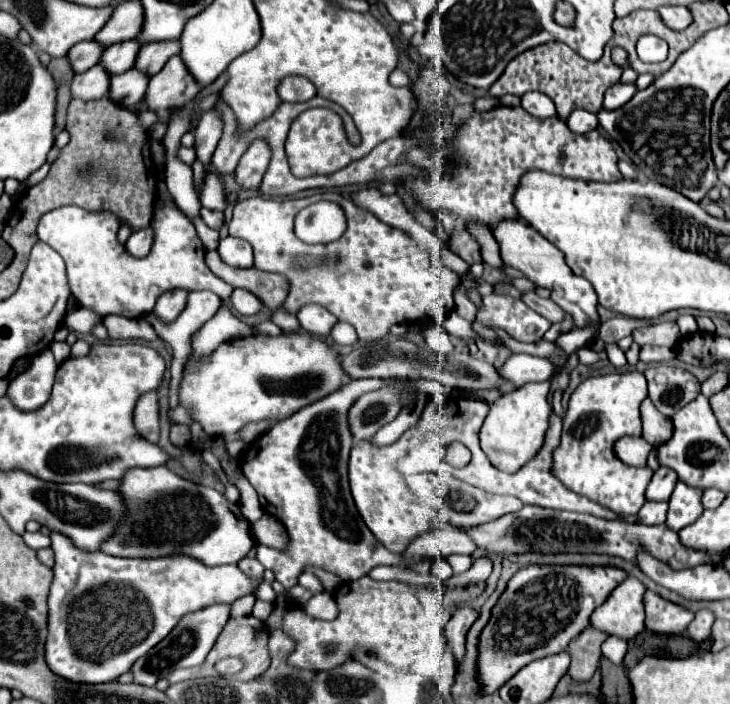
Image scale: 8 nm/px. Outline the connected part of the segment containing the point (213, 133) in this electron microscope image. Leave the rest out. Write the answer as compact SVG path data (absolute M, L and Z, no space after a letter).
M213 109L207 111L199 119L199 125L195 129L195 151L197 151L197 161L201 161L205 165L205 169L209 169L213 151L221 137L221 129L223 129L221 119Z

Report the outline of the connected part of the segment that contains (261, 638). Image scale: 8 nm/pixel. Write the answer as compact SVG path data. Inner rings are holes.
M247 615L247 617L237 617L237 619L229 619L229 623L225 625L225 629L221 631L217 643L215 643L213 649L209 651L205 663L201 663L201 667L177 669L177 671L173 671L173 673L169 675L167 681L169 681L169 683L177 683L177 681L195 679L195 677L211 677L211 675L217 675L215 663L221 661L221 659L227 659L227 657L237 657L237 659L241 659L241 661L245 663L243 669L241 669L237 675L233 675L233 677L237 677L237 679L241 679L241 681L255 679L255 677L259 677L259 675L269 667L269 663L271 663L271 657L269 657L269 651L267 651L267 637L269 637L267 627L265 627L259 619L255 619L255 617L251 617L251 615Z

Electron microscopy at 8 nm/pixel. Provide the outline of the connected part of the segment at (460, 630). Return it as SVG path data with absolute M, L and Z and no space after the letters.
M461 605L451 621L449 621L449 639L451 639L451 647L453 647L453 655L459 661L465 653L465 635L469 631L469 627L473 625L473 621L477 619L477 611L469 605Z

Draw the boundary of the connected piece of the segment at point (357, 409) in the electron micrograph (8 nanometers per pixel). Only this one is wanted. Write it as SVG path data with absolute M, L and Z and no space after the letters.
M383 387L361 395L349 409L349 429L355 441L371 439L381 425L391 423L401 409L399 393L407 391L405 387Z

